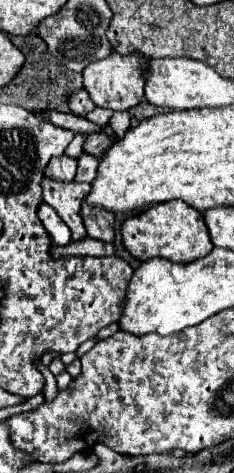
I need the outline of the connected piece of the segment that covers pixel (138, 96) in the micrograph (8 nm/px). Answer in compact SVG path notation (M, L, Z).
M112 52L108 58L88 64L82 76L84 76L84 88L90 94L90 98L96 102L96 106L112 108L112 110L128 110L144 98L148 72L150 72L150 60L142 58L142 54L132 52L132 54L122 56L122 54Z

